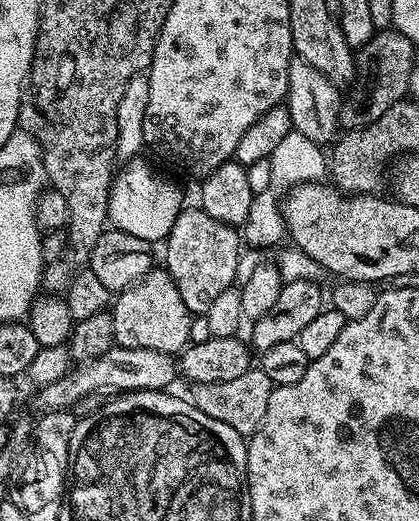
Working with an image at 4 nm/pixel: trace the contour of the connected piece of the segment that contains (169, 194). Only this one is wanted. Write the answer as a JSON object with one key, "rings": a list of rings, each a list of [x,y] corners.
{"rings":[[[134,158],[126,167],[119,169],[110,183],[108,196],[108,222],[120,232],[128,232],[128,236],[140,236],[140,240],[151,244],[165,243],[166,237],[172,232],[172,224],[176,224],[176,216],[184,209],[182,190],[174,182],[169,182],[162,174],[157,174],[142,158]]]}

